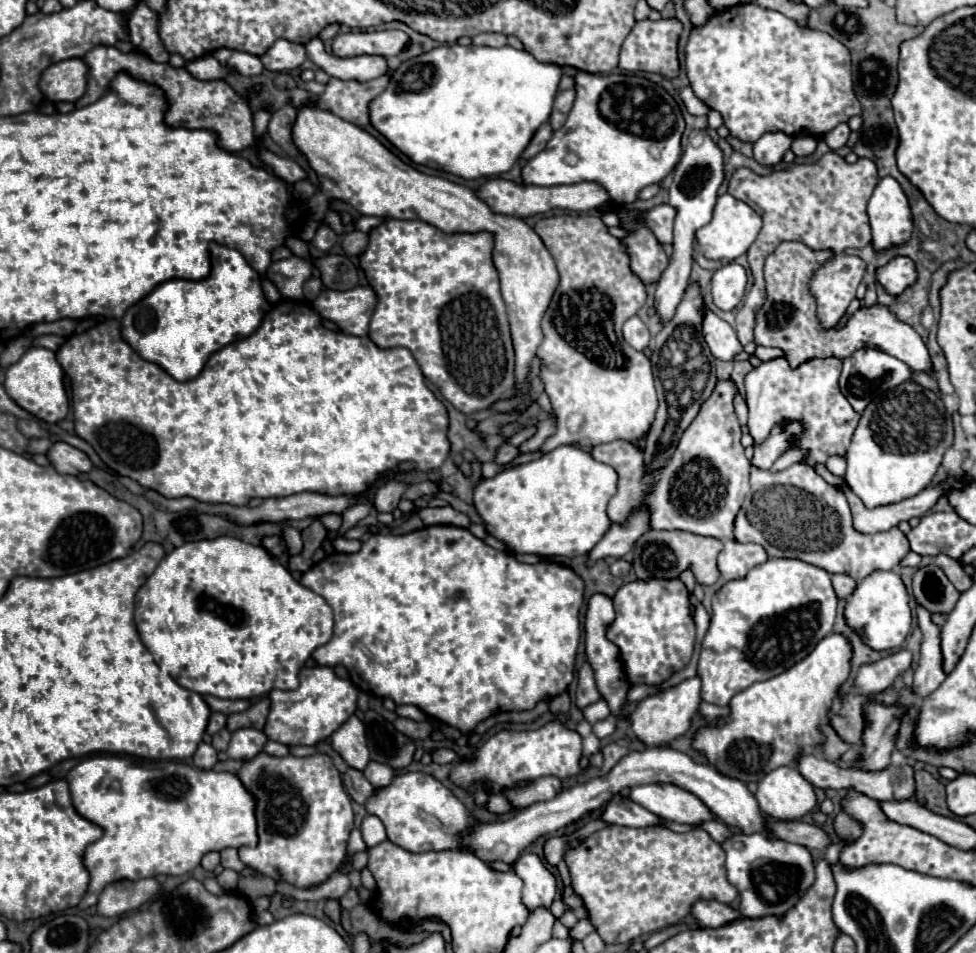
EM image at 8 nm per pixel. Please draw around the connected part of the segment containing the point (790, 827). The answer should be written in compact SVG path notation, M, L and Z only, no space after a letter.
M767 820L767 828L775 838L797 842L807 846L811 852L823 852L829 846L829 836L815 824L805 822L781 822L781 820Z

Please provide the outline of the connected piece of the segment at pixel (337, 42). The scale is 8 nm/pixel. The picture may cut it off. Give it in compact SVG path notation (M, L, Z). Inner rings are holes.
M383 30L383 32L347 32L339 34L333 40L335 56L361 56L361 54L379 54L379 56L395 56L399 54L409 36L401 30Z

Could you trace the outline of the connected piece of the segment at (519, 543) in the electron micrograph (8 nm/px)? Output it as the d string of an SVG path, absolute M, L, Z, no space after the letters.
M559 446L539 460L507 468L475 488L475 508L489 532L519 554L585 556L609 530L607 502L617 492L617 472L577 446Z

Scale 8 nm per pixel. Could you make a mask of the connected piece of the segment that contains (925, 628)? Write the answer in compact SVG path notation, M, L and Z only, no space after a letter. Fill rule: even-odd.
M917 606L917 616L919 616L919 628L921 628L921 660L915 668L915 682L913 690L919 698L931 694L941 682L945 680L945 670L943 670L943 654L941 654L941 634L939 626L931 620L931 614Z

